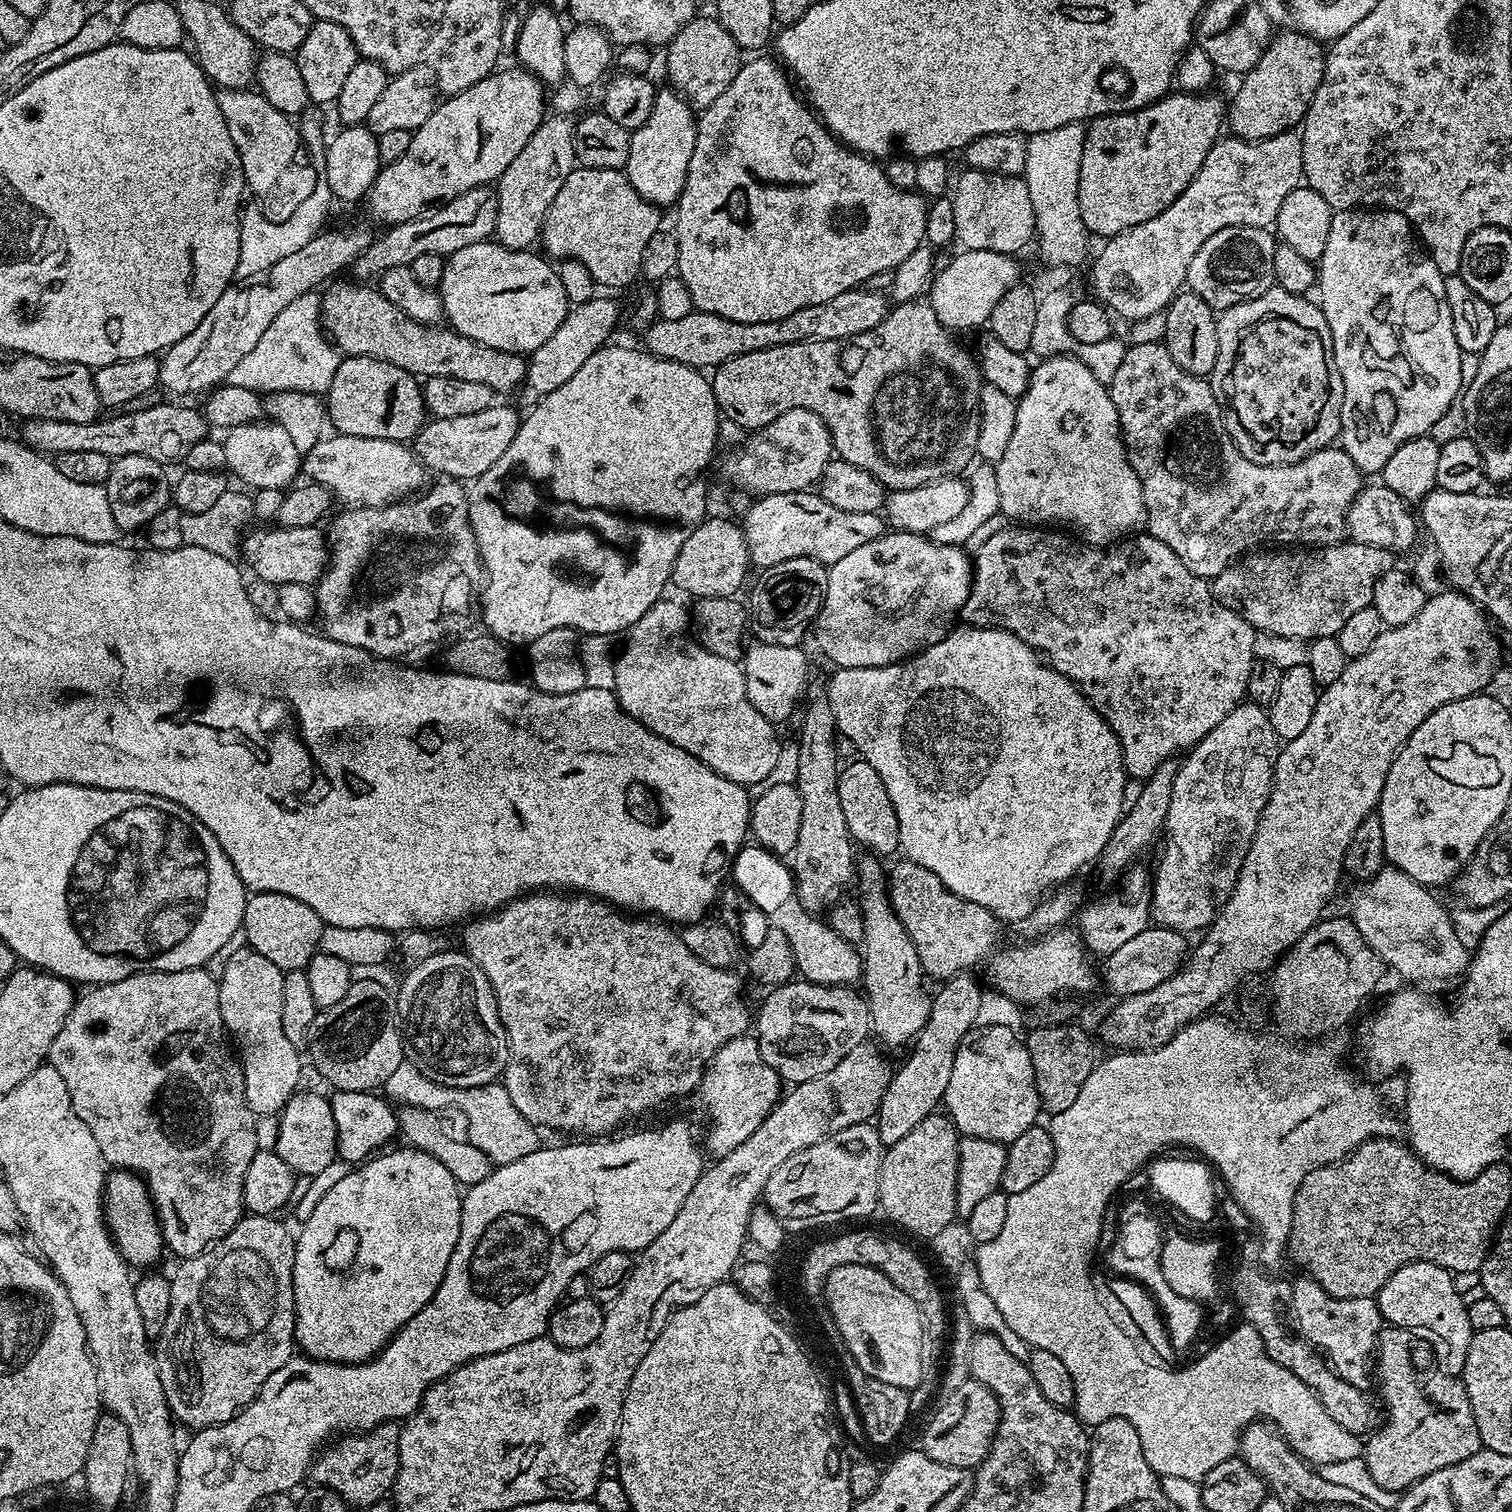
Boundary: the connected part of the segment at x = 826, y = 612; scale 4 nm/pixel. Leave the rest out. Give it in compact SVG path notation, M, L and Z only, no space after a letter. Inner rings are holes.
M885 531L884 535L874 538L874 542L866 542L866 546L858 546L858 550L846 554L846 558L838 558L838 562L834 562L828 568L826 598L824 599L824 605L820 607L820 615L814 621L816 644L824 651L825 658L836 668L873 668L874 666L899 664L909 659L913 654L942 642L942 638L948 635L950 629L957 623L958 617L964 611L964 603L972 589L973 567L973 561L963 547L954 544L939 544L927 535L918 532Z

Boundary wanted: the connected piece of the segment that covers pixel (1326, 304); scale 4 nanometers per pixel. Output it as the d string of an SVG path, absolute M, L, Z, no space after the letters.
M1349 210L1346 212L1333 211L1330 222L1330 238L1326 238L1326 250L1318 261L1318 303L1324 312L1326 322L1330 326L1332 349L1338 370L1342 374L1344 387L1344 401L1340 411L1339 447L1343 448L1350 458L1354 458L1354 466L1358 466L1361 473L1383 473L1386 462L1390 462L1394 450L1406 442L1419 436L1429 435L1432 427L1448 412L1452 403L1457 403L1462 392L1462 385L1466 380L1462 353L1458 346L1458 338L1454 338L1454 318L1450 318L1450 302L1446 302L1446 286L1444 273L1434 266L1431 256L1422 247L1412 224L1401 212L1391 210Z

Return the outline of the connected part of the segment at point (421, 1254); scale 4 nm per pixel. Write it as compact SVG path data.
M411 1146L403 1147L393 1147L388 1150L393 1150L393 1152L385 1151L383 1154L373 1155L359 1166L348 1170L341 1180L333 1179L326 1190L326 1196L315 1207L314 1214L299 1225L294 1254L294 1274L292 1275L292 1289L296 1303L295 1343L303 1355L310 1356L314 1360L329 1360L331 1364L361 1364L363 1360L370 1360L377 1352L381 1352L388 1341L400 1331L400 1328L406 1326L406 1322L410 1322L410 1318L414 1318L414 1314L418 1314L422 1306L432 1301L446 1274L450 1254L454 1254L454 1246L458 1246L462 1226L461 1185L456 1183L454 1174L450 1174L450 1170L446 1170L446 1166L438 1162L438 1158Z

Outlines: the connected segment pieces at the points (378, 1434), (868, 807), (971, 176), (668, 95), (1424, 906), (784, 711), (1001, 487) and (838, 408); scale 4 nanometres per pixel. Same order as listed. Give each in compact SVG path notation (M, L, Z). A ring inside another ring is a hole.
M389 1422L380 1424L377 1428L369 1428L366 1432L341 1435L312 1461L311 1479L316 1479L313 1481L319 1487L337 1492L356 1510L363 1510L366 1506L385 1499L396 1484L400 1430L399 1423Z
M853 758L840 769L838 778L838 799L842 802L842 815L846 818L848 832L857 845L864 845L867 851L885 858L891 852L899 853L900 835L898 834L898 814L894 814L894 802L890 802L890 794L886 794L886 786L882 786L882 778L878 778L878 770L870 766L870 762Z
M965 169L953 193L956 240L965 249L1016 254L1035 235L1036 219L1023 177Z
M664 86L657 91L650 118L631 133L626 175L630 186L634 186L642 198L657 206L672 206L679 201L690 170L690 154L694 154L697 119L692 105L675 88Z
M1384 866L1372 873L1371 877L1363 881L1364 884L1352 896L1352 910L1350 917L1357 924L1361 938L1369 944L1374 952L1389 969L1412 986L1424 984L1444 984L1447 980L1459 981L1468 971L1470 948L1460 941L1456 928L1452 925L1452 916L1440 905L1435 891L1425 885L1414 882L1410 874L1391 866Z
M757 639L743 649L742 667L750 706L754 706L762 718L771 720L773 725L780 726L783 720L791 718L792 710L808 682L808 660L804 657L804 650L800 646L774 646Z
M1073 355L1052 356L1041 359L1032 369L1032 377L1028 379L1028 388L1024 395L1019 397L1016 405L1016 421L1014 434L1010 434L1010 443L1006 446L1006 454L995 461L994 467L998 478L998 498L1000 499L1000 512L1008 516L1009 521L1019 522L1024 526L1059 526L1073 533L1085 532L1082 536L1083 543L1089 546L1107 546L1117 538L1127 538L1137 530L1143 529L1148 523L1146 514L1146 498L1142 498L1142 482L1138 474L1134 474L1129 449L1126 440L1122 437L1122 429L1118 422L1118 410L1110 398L1106 385L1097 380Z
M927 299L911 300L905 304L896 304L889 311L888 317L874 330L866 330L866 334L858 334L851 340L827 340L826 342L802 342L801 344L783 344L766 350L754 350L743 352L734 358L730 358L719 368L711 373L710 383L714 390L716 405L720 408L722 416L726 419L734 419L745 430L759 430L765 428L770 422L782 418L786 410L805 408L824 419L824 424L832 435L832 446L835 455L841 460L858 466L858 470L866 470L866 474L874 474L878 482L885 489L897 492L898 490L910 490L923 484L929 484L935 480L941 480L944 476L959 477L964 467L967 469L973 463L978 446L978 434L980 433L980 389L982 387L982 373L975 355L972 356L955 340L953 333L938 322L931 303Z

